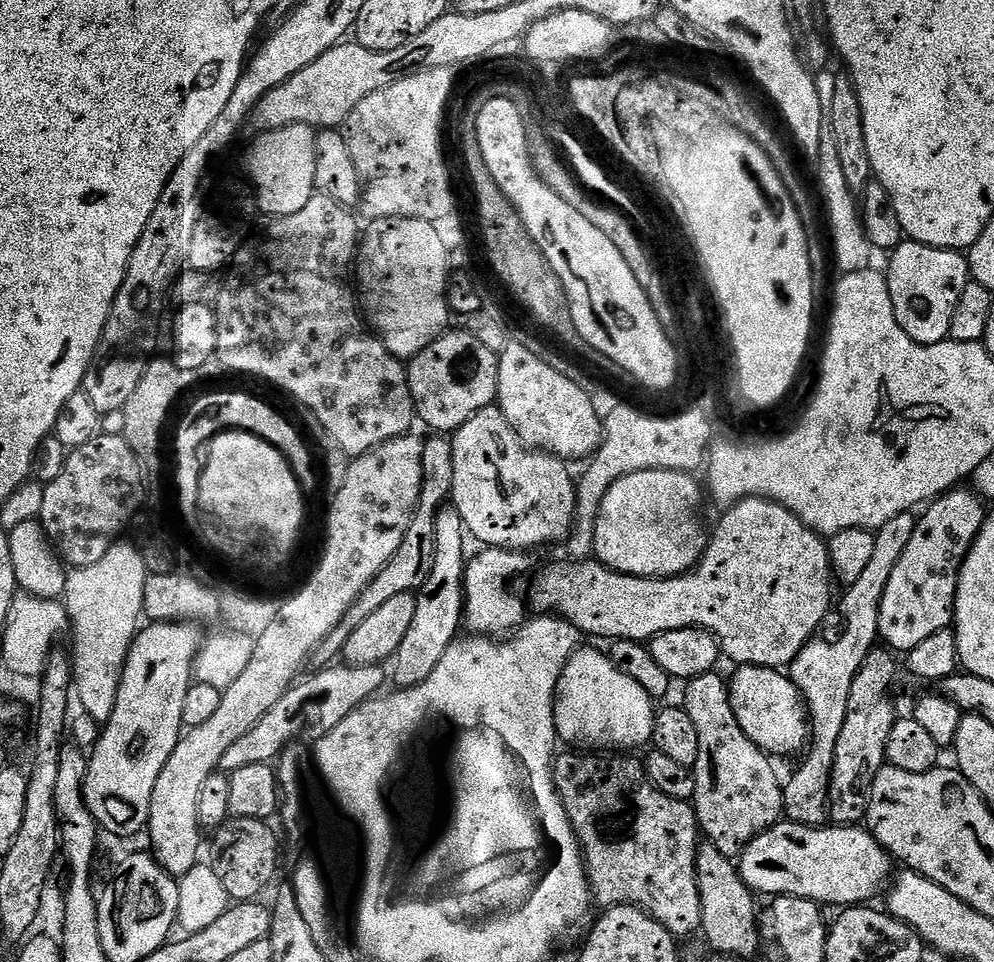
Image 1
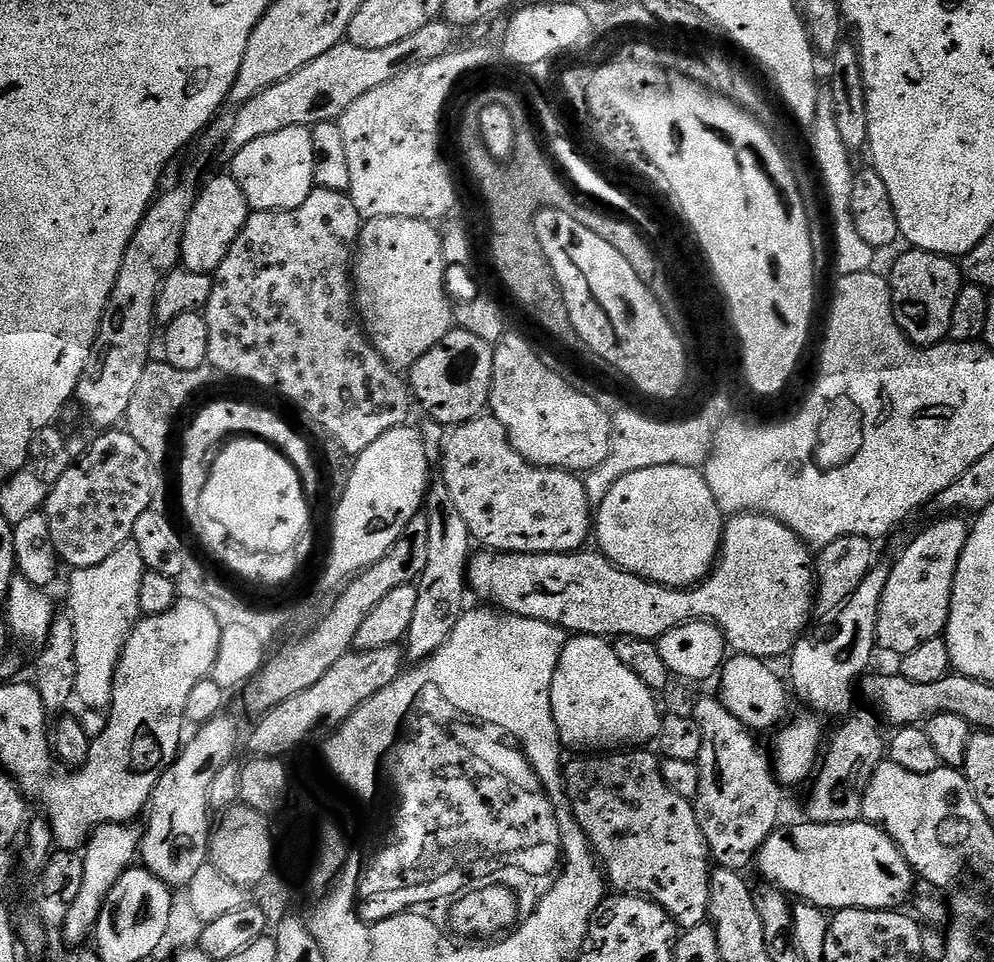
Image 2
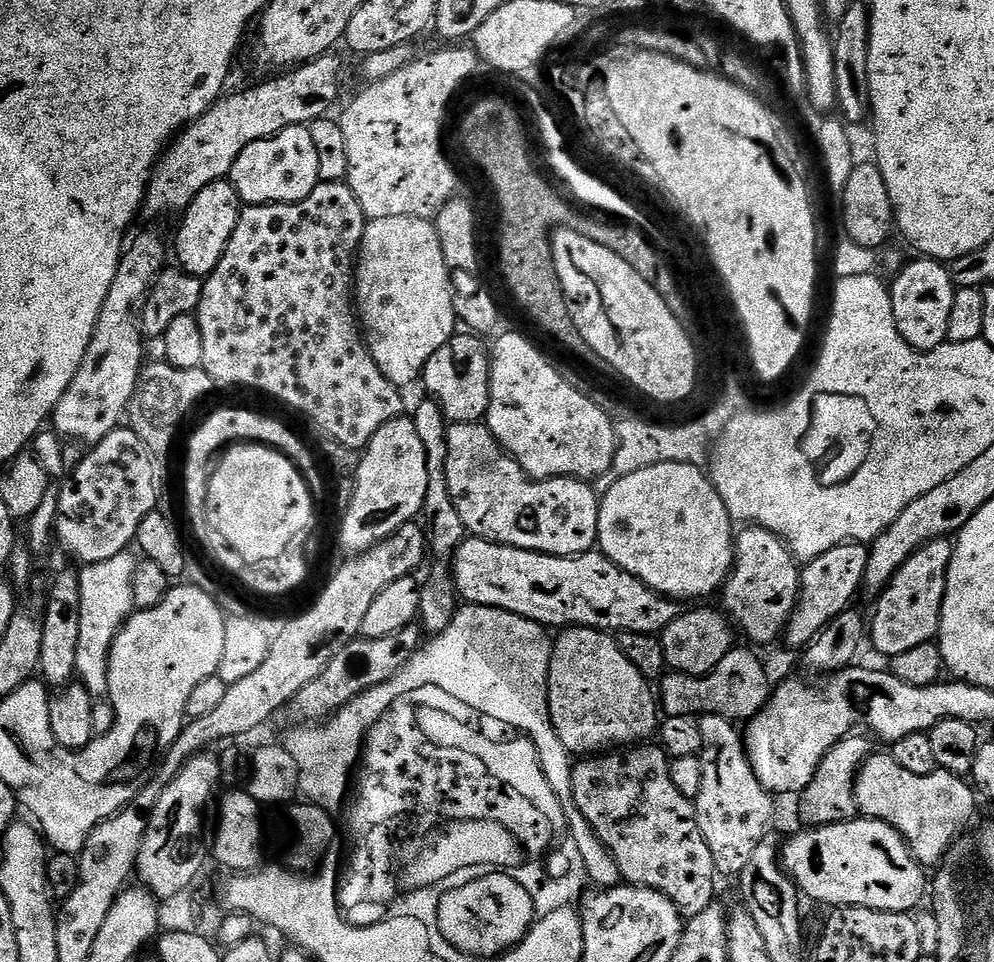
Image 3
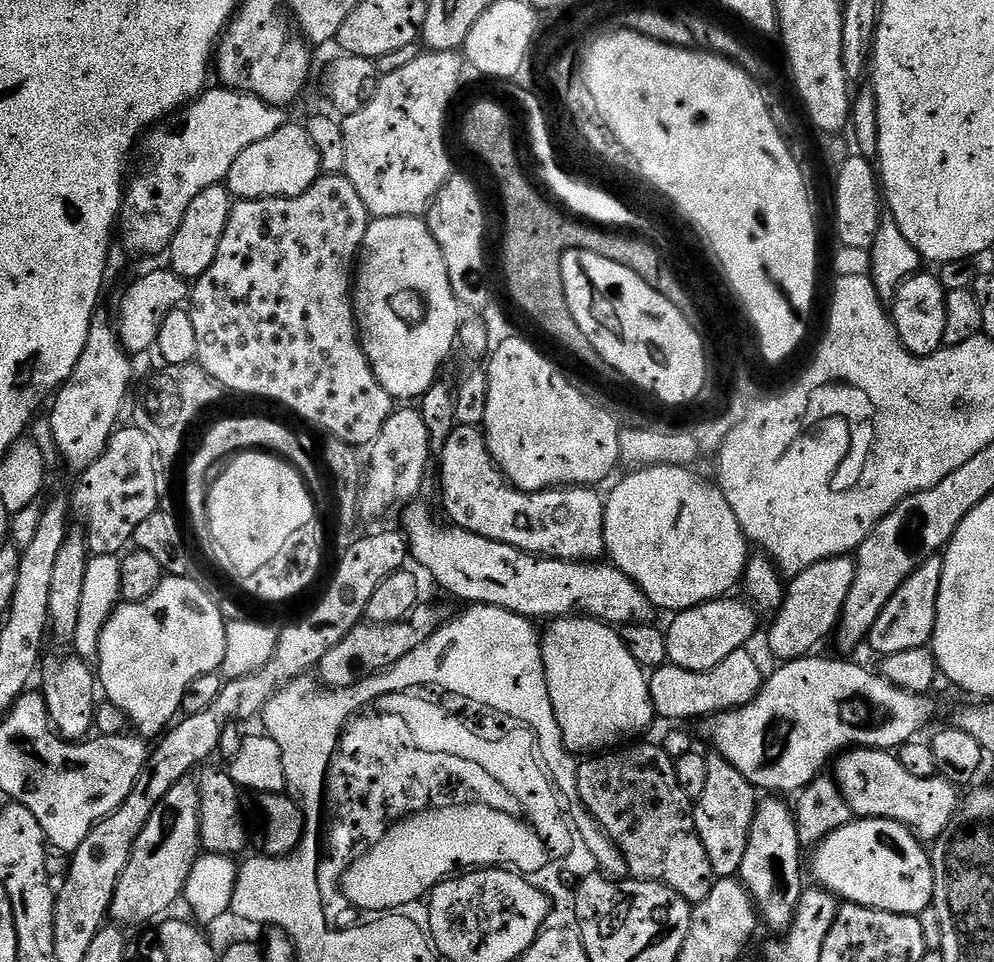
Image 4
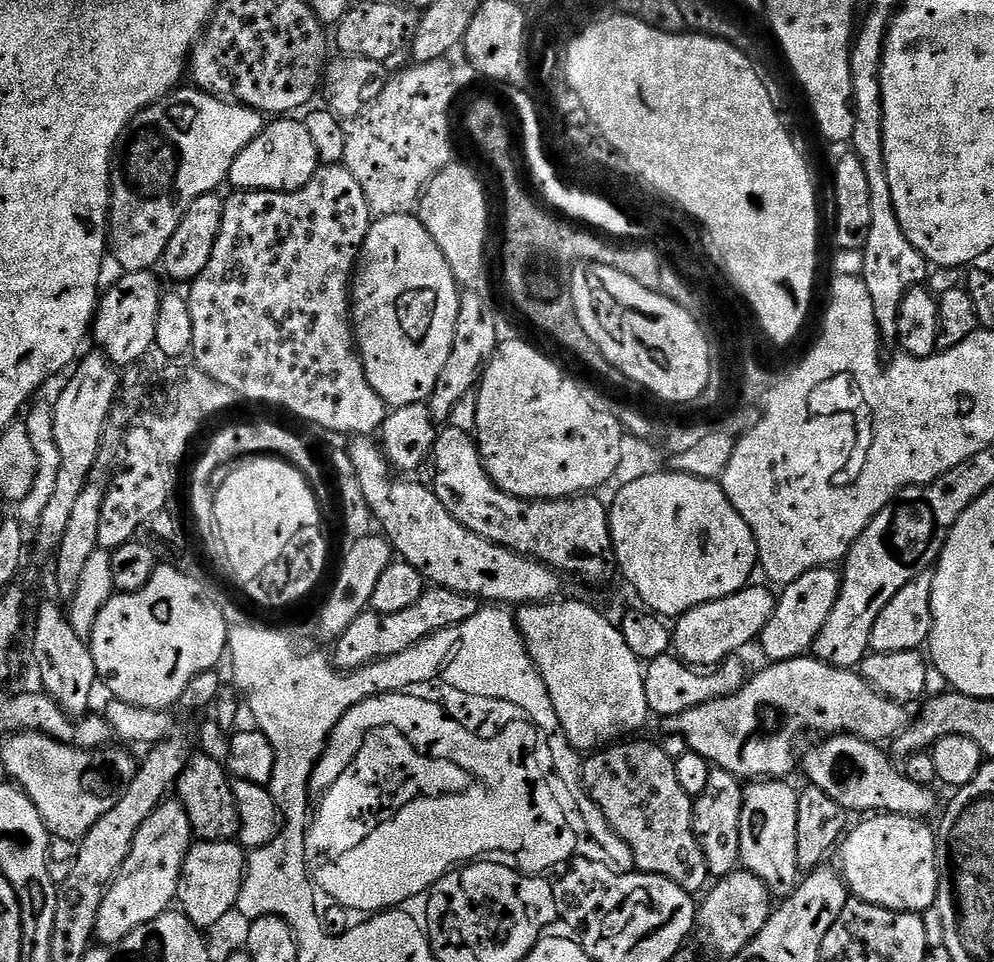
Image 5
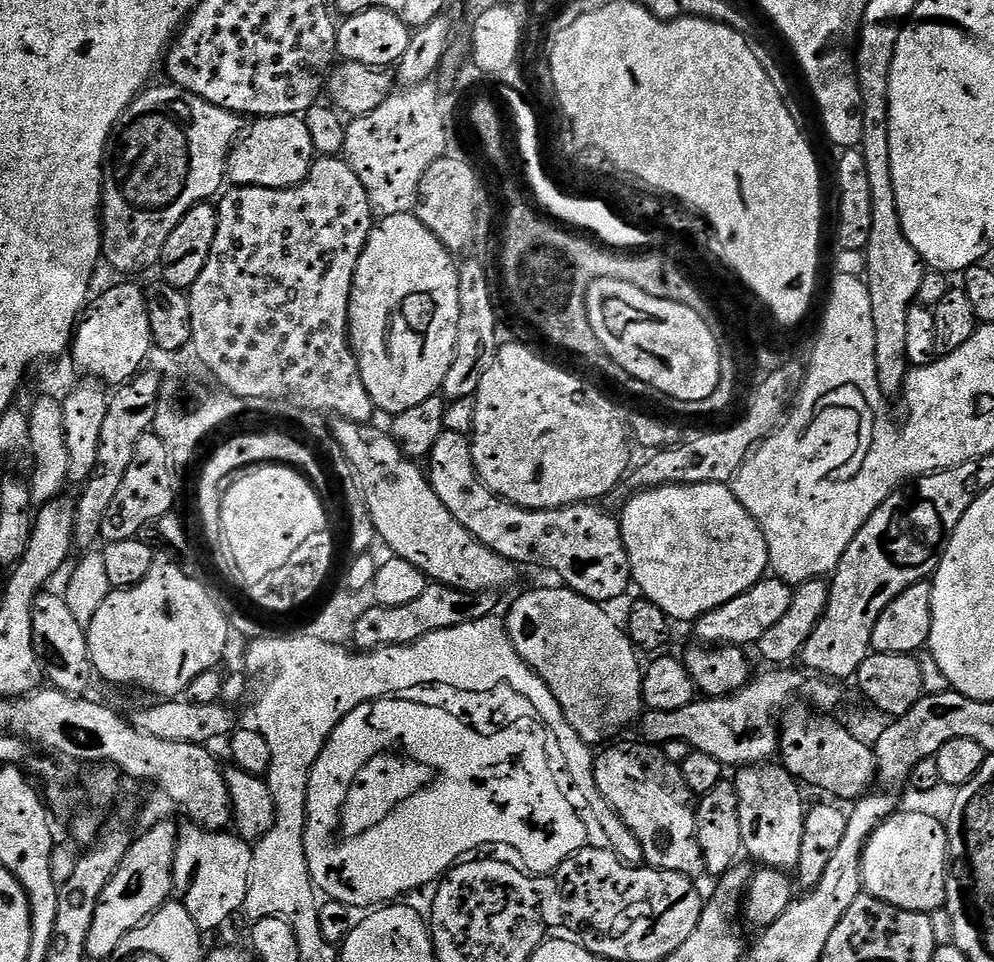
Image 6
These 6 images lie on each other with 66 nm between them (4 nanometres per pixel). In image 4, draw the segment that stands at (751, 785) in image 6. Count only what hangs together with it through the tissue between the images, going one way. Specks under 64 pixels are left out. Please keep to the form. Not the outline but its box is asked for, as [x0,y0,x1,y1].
[738,798,806,934]

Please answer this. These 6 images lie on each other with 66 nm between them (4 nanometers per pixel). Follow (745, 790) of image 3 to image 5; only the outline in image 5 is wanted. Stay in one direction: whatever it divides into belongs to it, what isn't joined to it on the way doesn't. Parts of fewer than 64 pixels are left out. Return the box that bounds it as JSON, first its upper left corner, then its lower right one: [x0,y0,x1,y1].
[692,767,745,877]

